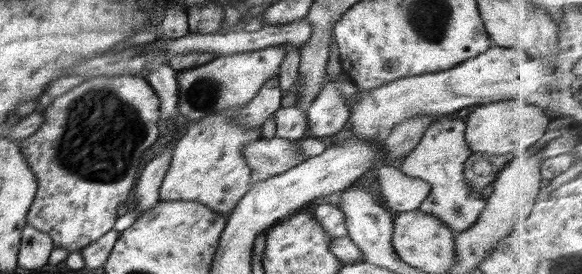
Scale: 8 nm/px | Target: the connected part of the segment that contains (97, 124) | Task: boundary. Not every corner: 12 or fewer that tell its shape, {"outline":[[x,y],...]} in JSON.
{"outline":[[139,75],[55,97],[17,141],[25,223],[79,252],[113,229],[160,99]]}

